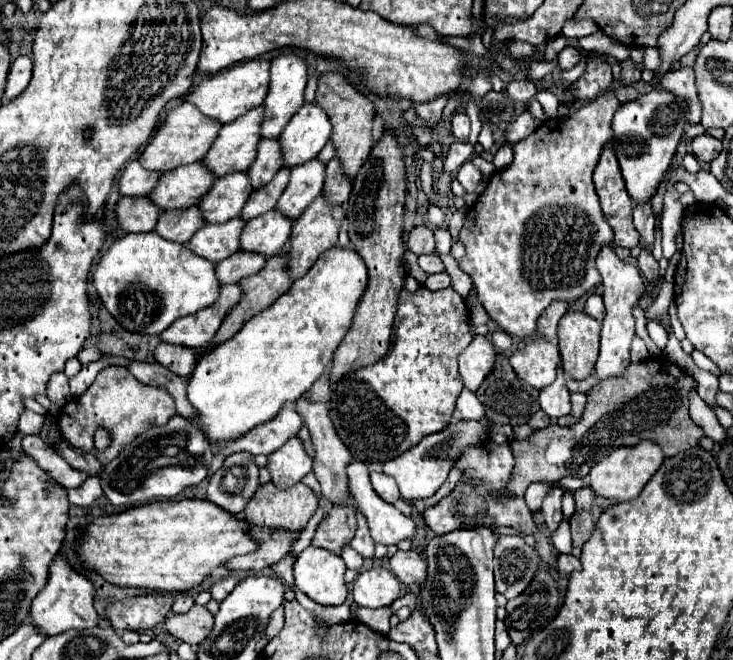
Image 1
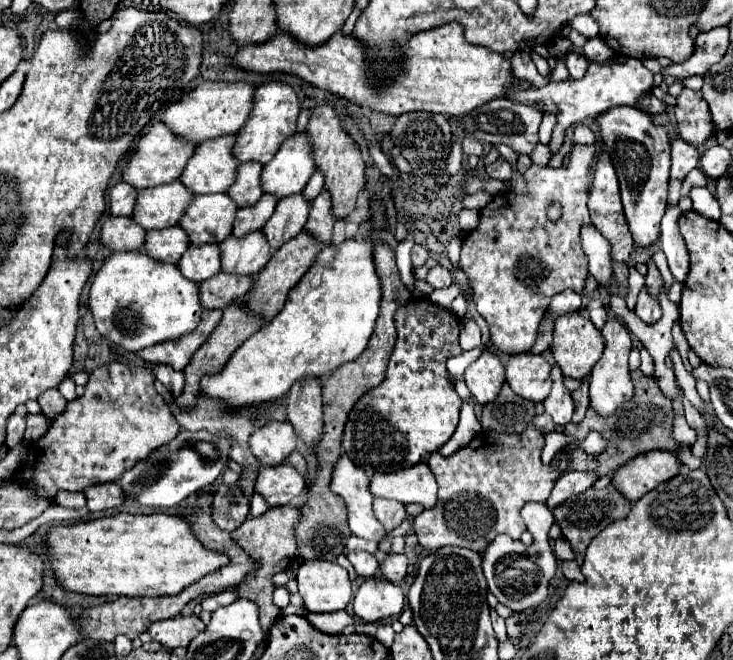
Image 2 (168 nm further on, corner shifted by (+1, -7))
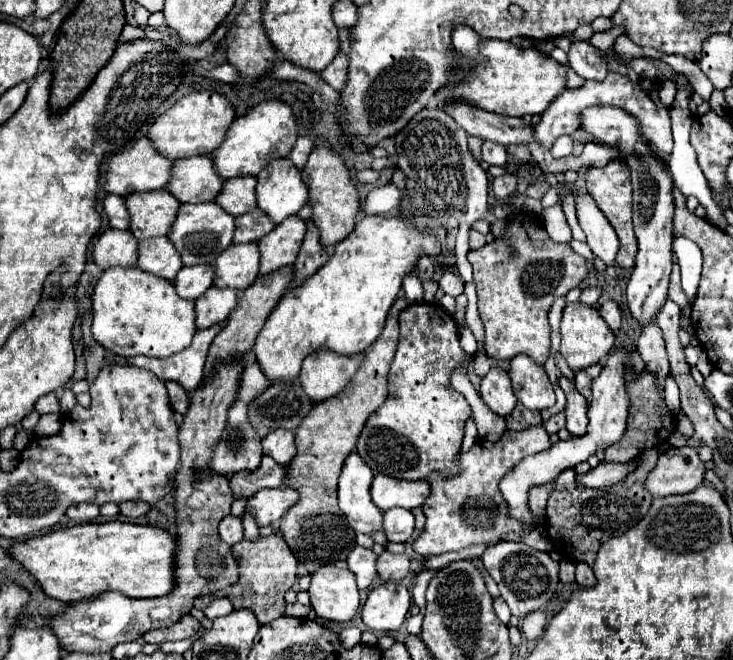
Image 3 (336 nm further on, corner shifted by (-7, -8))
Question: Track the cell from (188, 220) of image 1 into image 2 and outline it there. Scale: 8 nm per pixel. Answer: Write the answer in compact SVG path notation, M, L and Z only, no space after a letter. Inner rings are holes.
M173 225L169 229L147 231L145 237L145 253L153 259L161 259L167 263L177 263L187 247L189 235L179 225Z

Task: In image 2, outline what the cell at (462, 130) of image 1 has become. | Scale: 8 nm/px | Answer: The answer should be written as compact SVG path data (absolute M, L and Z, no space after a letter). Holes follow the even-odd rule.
M465 135L463 141L461 141L461 147L463 147L463 153L465 153L465 155L477 155L477 157L483 155L483 145L481 145L475 137Z

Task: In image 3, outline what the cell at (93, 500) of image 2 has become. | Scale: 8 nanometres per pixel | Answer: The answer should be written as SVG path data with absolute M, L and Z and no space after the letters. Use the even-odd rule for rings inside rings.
M123 502L119 504L119 508L121 508L121 514L129 518L145 518L147 512L151 510L151 506L145 502Z

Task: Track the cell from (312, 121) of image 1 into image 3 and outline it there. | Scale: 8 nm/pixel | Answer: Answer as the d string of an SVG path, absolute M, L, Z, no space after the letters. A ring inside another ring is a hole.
M289 158L273 160L265 170L261 170L261 174L257 176L255 194L257 208L263 210L275 224L281 224L289 216L295 216L307 204L307 186L301 178L301 170L297 170Z

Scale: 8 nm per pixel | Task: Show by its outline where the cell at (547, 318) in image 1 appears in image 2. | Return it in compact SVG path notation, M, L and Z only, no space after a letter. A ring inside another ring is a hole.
M575 291L557 293L557 295L551 299L551 305L549 305L545 317L551 319L551 321L557 321L561 315L579 311L579 307L581 307L581 295L579 295L579 293L575 293Z

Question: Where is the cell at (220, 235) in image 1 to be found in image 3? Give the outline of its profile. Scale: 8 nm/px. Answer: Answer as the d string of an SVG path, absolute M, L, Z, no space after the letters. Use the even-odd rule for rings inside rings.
M205 264L181 268L177 278L173 280L177 294L185 300L197 300L211 284L213 284L213 268Z

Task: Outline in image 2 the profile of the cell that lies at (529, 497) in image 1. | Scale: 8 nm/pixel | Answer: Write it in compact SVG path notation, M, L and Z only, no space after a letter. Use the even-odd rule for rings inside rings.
M525 503L523 507L523 519L535 519L535 541L533 545L525 547L521 541L513 541L509 537L495 537L489 547L483 551L483 573L489 585L489 591L503 603L505 607L513 611L523 611L537 607L547 597L547 585L551 577L557 571L557 559L553 555L553 549L549 545L549 529L553 525L553 513L547 509L545 503ZM521 561L531 561L531 569L523 569Z

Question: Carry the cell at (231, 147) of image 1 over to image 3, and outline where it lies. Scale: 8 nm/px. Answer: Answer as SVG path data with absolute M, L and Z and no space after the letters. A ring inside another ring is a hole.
M209 154L193 156L173 162L171 178L165 186L179 202L199 204L213 202L217 192L221 192L223 180L215 174Z

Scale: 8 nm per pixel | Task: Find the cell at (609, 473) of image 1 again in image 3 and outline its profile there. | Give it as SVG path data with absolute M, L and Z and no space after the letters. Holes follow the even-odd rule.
M669 448L659 456L655 470L649 474L645 488L653 498L671 494L689 494L703 484L705 466L697 448Z

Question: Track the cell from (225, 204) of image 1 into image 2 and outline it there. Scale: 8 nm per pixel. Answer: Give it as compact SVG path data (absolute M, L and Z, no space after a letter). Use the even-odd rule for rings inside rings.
M227 193L195 195L179 225L187 231L193 245L221 243L231 235L237 205Z

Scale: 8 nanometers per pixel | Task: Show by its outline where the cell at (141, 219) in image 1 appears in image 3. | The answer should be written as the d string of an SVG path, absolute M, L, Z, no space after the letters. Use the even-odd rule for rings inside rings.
M105 230L93 246L93 262L101 268L113 266L135 266L137 262L137 240L129 230Z

